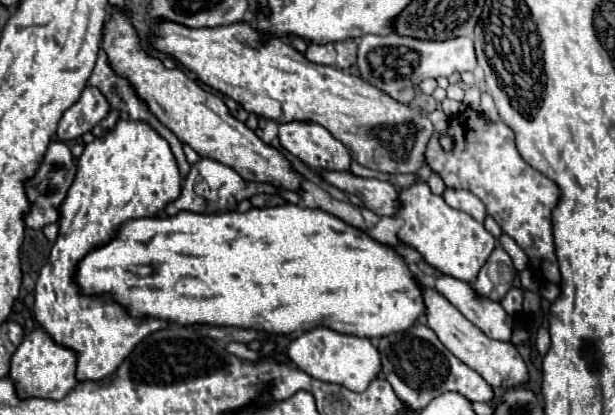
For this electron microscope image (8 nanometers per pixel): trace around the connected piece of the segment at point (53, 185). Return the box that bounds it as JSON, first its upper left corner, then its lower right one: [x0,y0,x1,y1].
[24,140,78,230]

